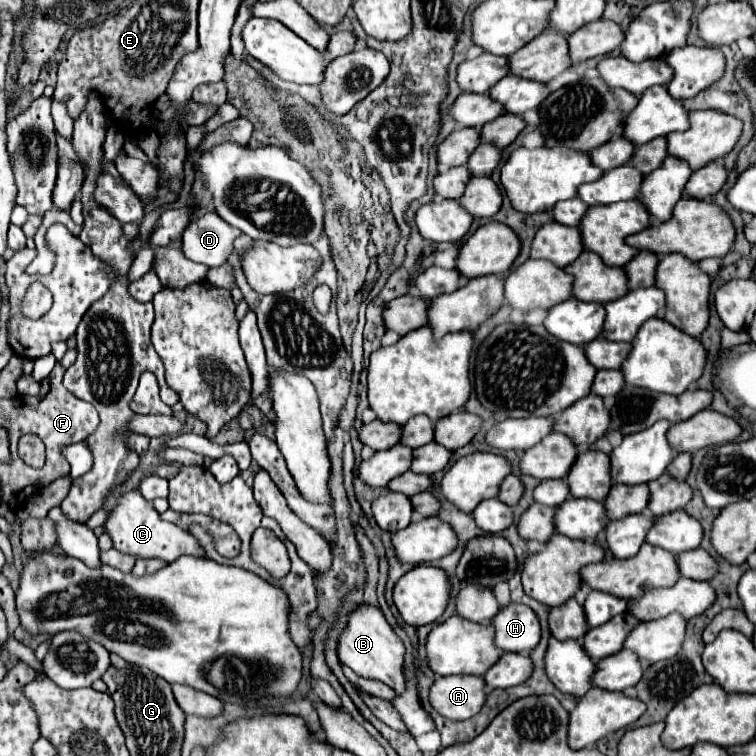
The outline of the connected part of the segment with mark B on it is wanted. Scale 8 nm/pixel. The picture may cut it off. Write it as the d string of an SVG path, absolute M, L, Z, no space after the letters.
M359 606L347 622L347 628L343 630L343 636L339 640L339 658L345 666L349 666L357 676L363 676L367 680L379 680L393 688L397 694L403 694L405 690L405 646L401 638L393 632L381 610L373 606Z

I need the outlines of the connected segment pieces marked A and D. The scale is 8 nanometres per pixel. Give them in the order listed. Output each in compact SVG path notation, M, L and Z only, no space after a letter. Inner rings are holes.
M467 674L437 678L431 686L429 700L439 714L451 720L467 720L475 716L487 700L485 682L481 676Z
M215 212L203 214L203 218L193 218L183 234L183 254L209 268L221 266L233 252L233 240L241 232L227 226L223 218Z

